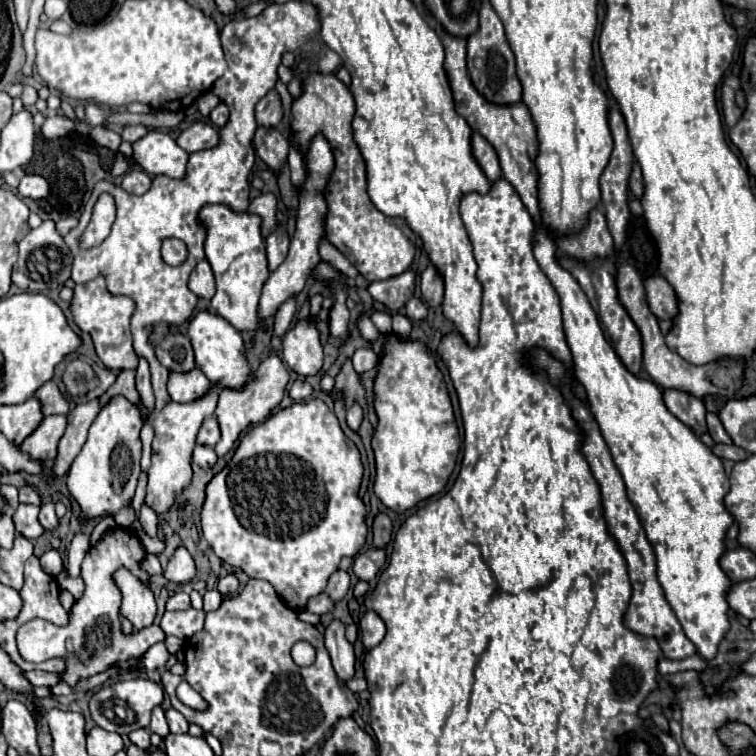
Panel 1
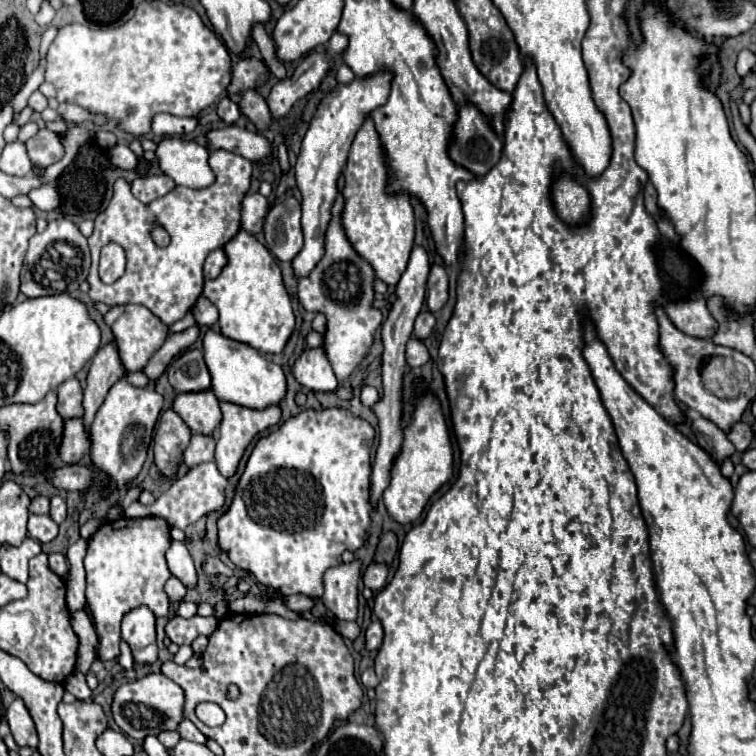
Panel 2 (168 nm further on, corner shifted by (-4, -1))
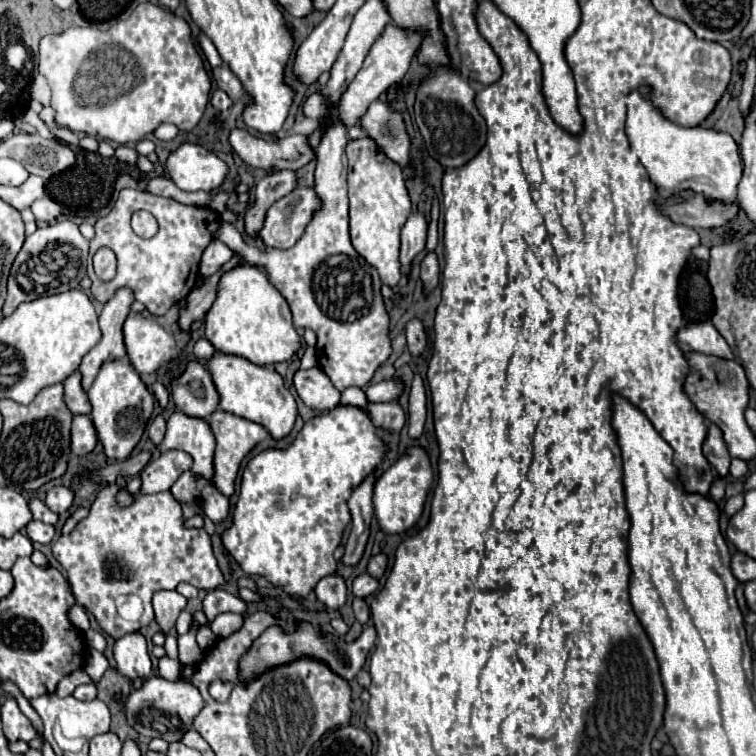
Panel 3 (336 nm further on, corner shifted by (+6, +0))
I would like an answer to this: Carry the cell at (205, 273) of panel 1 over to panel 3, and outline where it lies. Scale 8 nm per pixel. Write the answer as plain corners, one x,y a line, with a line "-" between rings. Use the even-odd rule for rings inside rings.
213,241
213,245
209,245
209,249
205,249
201,263
199,263
199,273
203,277
211,277
213,273
217,273
229,259
233,257
233,251
221,243
221,241

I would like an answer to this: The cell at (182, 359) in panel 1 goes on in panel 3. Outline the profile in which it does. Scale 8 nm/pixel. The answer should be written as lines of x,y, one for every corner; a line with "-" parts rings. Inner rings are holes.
189,361
185,371
171,381
171,397
179,411
205,419
219,401
211,375
199,361

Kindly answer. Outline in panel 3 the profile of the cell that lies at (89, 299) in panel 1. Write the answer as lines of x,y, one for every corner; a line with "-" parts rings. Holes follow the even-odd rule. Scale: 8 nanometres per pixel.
173,305
165,315
157,317
151,315
149,311
135,313
131,311
123,323
123,337
125,337
125,347
127,347
127,357
135,371
139,373
153,373
157,371
165,361
177,357
185,343
189,341
189,333
183,333
177,327
177,317
179,317
179,305

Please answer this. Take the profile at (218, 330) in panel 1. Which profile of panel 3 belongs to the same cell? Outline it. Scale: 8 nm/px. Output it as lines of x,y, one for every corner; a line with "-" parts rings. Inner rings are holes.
215,351
207,359
207,369
219,393
219,407
223,411
261,423
275,439
281,439
291,431
297,417
295,397
289,393
289,389
285,389
281,375
273,367
267,367
267,365
261,367
247,361
245,357

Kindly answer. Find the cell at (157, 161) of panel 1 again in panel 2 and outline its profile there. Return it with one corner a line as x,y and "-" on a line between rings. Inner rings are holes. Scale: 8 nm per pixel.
163,138
157,144
161,170
179,186
207,188
215,182
215,172
209,166
209,150
193,140

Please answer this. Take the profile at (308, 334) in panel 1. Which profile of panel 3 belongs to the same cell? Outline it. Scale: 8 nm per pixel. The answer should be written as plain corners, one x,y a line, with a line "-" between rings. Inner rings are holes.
319,367
299,369
293,377
293,385
303,403
311,409
325,411
339,405
341,393
333,387
329,377

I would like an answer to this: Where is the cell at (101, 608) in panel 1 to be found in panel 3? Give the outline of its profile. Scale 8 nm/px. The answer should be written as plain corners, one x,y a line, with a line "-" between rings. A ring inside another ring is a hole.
119,485
103,487
95,503
91,505
89,517
83,519
71,535
61,535
59,541
53,545
53,555
67,569
77,603
85,605
85,609
95,615
99,627
113,639
119,639
129,631
139,631
155,619
151,617
151,597
155,591
175,589
179,581
187,581
197,589
207,591
225,583
213,557
209,535
203,529
183,527
181,505
175,501
171,491
155,495
135,493
133,505
119,509
115,505
115,493
119,489

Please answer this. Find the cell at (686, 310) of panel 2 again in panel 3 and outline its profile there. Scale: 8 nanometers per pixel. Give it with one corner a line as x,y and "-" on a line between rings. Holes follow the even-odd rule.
709,321
685,323
681,329
677,329
677,341
681,345
687,345
693,351
717,355
723,359
733,359
727,341
719,335
719,331

